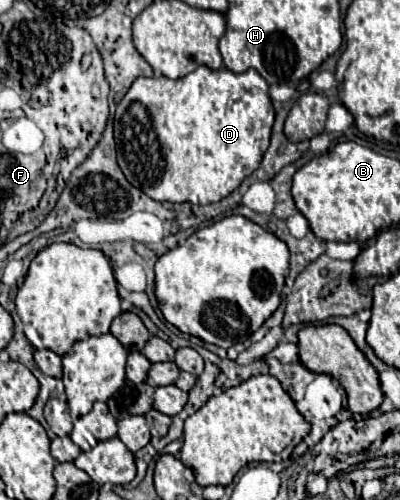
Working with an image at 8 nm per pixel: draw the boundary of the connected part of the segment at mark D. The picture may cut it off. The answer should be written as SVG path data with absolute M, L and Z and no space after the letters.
M199 67L175 81L167 77L139 77L117 105L117 163L127 181L155 201L189 201L195 205L217 203L257 169L269 147L273 119L275 111L269 99L269 85L255 69L235 75L225 67L217 71Z

